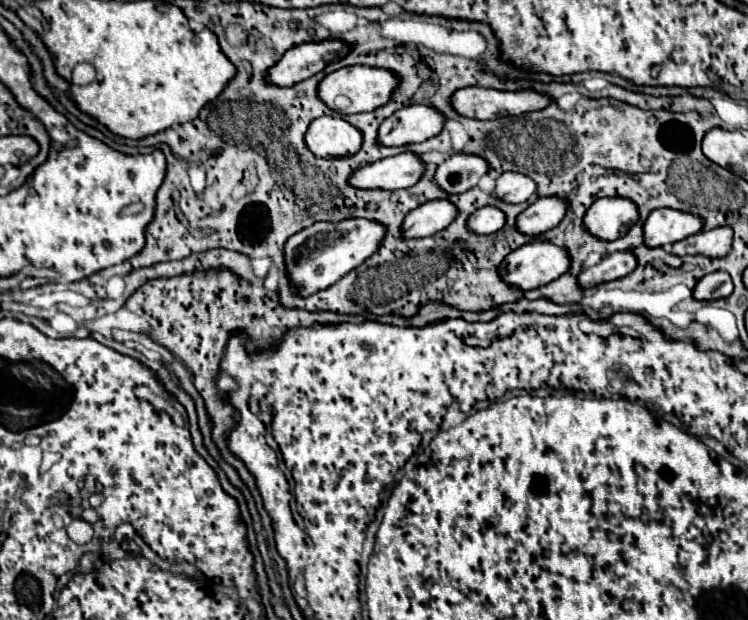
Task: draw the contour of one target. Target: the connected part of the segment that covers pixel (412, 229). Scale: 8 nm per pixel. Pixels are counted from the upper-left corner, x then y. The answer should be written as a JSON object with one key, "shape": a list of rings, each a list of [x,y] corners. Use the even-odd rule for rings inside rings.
{"shape":[[[428,201],[406,215],[402,221],[404,239],[430,237],[448,227],[456,217],[456,207],[450,201]]]}

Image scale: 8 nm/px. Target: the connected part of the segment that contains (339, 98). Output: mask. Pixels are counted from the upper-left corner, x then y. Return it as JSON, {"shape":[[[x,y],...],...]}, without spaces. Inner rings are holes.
{"shape":[[[352,65],[342,67],[338,71],[332,71],[324,75],[322,83],[318,83],[318,99],[326,103],[332,111],[340,115],[348,113],[362,113],[362,111],[374,111],[388,103],[394,87],[398,85],[398,77],[392,71],[378,69],[378,67],[364,67],[364,65]]]}

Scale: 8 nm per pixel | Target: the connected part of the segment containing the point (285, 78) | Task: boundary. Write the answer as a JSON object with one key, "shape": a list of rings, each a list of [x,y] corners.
{"shape":[[[338,39],[302,43],[298,47],[292,47],[274,67],[270,67],[270,71],[266,73],[266,83],[274,83],[278,87],[292,87],[294,83],[300,83],[322,71],[328,63],[340,59],[346,49],[348,45]]]}

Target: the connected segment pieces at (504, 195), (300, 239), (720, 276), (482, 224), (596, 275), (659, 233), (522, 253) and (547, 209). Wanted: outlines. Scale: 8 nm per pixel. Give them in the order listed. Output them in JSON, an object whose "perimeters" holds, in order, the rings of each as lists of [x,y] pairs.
{"perimeters":[[[[502,173],[498,179],[496,179],[496,187],[492,191],[494,197],[502,199],[504,203],[524,203],[528,201],[532,195],[536,193],[536,183],[522,175],[522,173]]],[[[346,219],[338,223],[314,223],[284,243],[284,263],[286,277],[292,281],[298,297],[308,297],[312,293],[324,291],[334,285],[348,271],[356,269],[364,259],[368,259],[380,245],[386,229],[384,225],[368,219]]],[[[716,271],[716,273],[708,273],[702,279],[698,279],[692,297],[696,301],[714,301],[720,297],[728,297],[732,293],[732,281],[730,275],[724,271]]],[[[482,207],[470,215],[466,221],[468,231],[476,235],[490,235],[496,233],[504,225],[504,213],[496,207]]],[[[630,251],[610,253],[600,263],[578,275],[578,287],[590,289],[600,283],[626,277],[630,271],[634,271],[634,267],[636,267],[636,257]]],[[[656,209],[644,221],[646,247],[666,247],[684,237],[696,235],[702,229],[702,221],[690,213],[676,209]]],[[[532,241],[512,251],[502,261],[502,267],[506,267],[502,279],[506,279],[510,287],[530,291],[564,275],[570,269],[570,257],[568,251],[560,245],[548,241]]],[[[558,197],[536,199],[528,209],[524,209],[516,219],[516,229],[524,235],[538,237],[552,227],[556,227],[566,213],[566,203]]]]}

